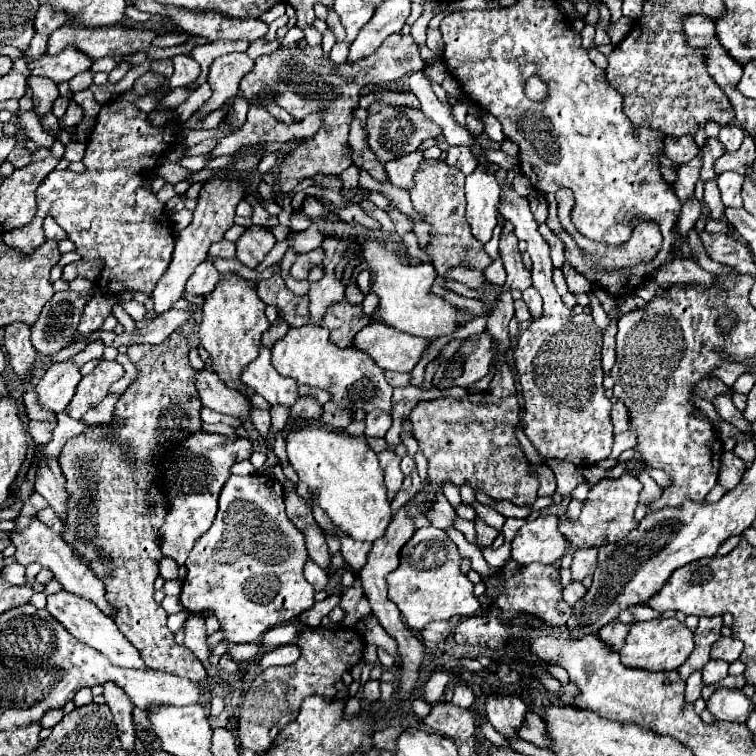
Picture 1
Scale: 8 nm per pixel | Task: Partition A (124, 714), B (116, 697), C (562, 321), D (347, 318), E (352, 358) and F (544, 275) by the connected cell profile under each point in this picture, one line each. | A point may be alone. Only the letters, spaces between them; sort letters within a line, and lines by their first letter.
A B
C F
D
E

